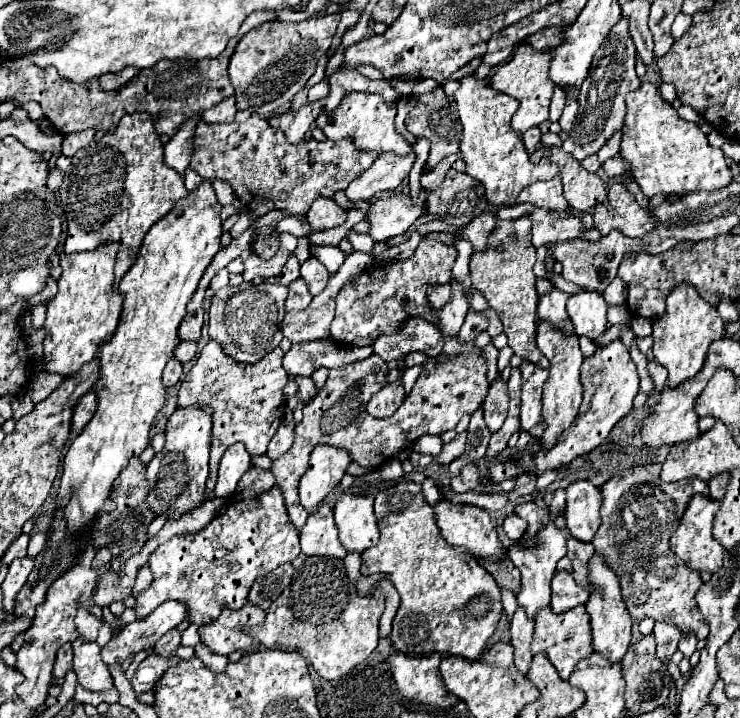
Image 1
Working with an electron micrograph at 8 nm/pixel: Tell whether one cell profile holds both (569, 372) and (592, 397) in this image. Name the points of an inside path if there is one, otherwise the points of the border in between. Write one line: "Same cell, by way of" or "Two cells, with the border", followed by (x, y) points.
Two cells, with the border (558, 440), (559, 436), (567, 428), (570, 428), (571, 424), (574, 424), (583, 399), (584, 388), (580, 381), (580, 369), (584, 357)

